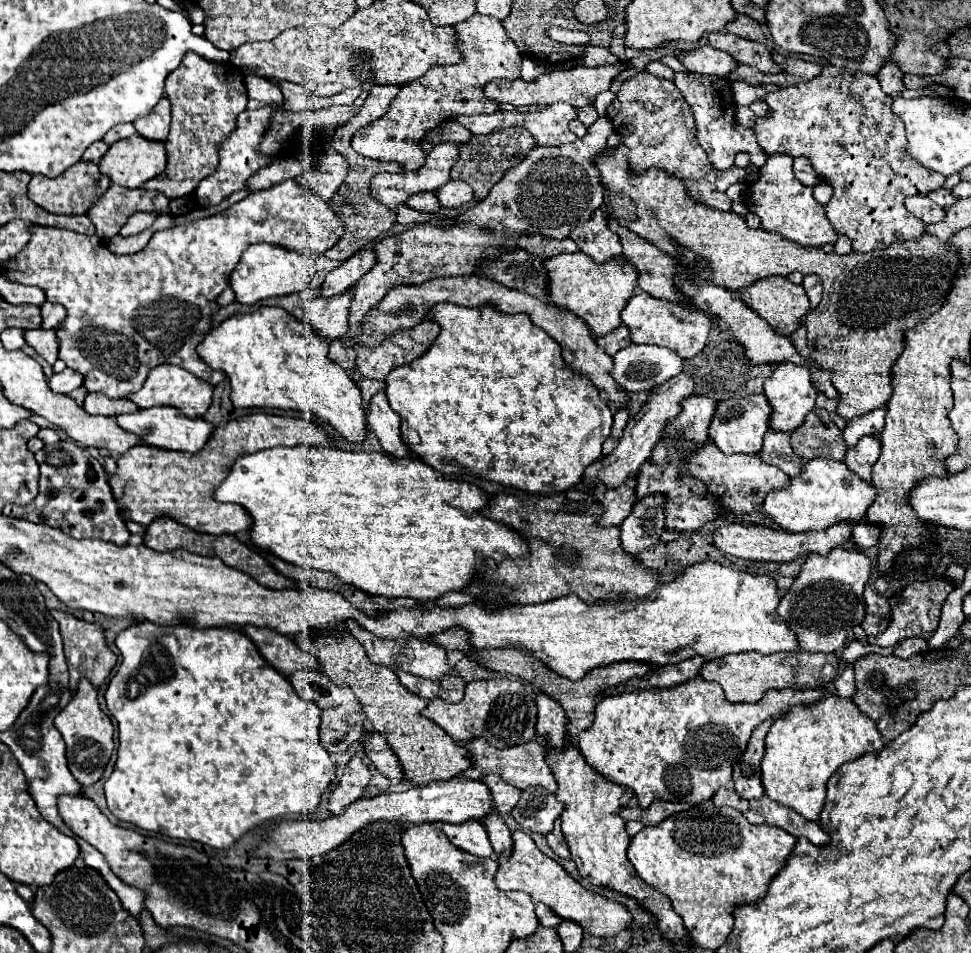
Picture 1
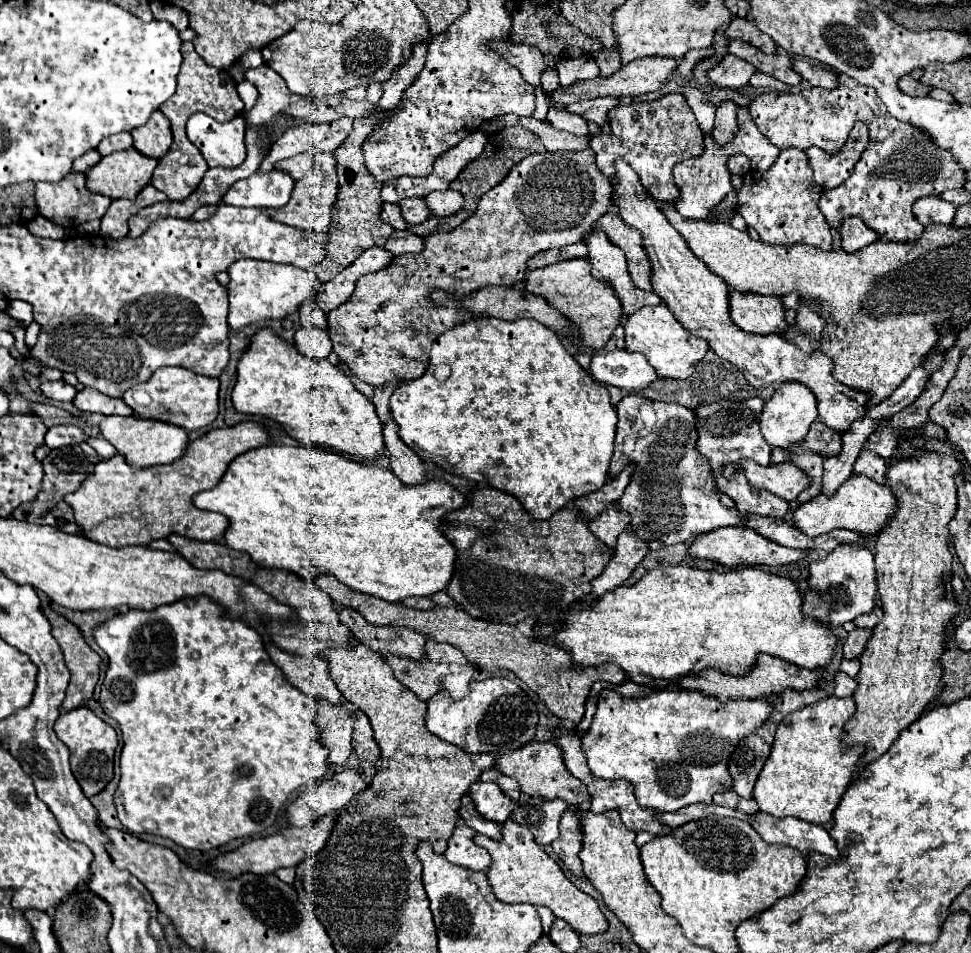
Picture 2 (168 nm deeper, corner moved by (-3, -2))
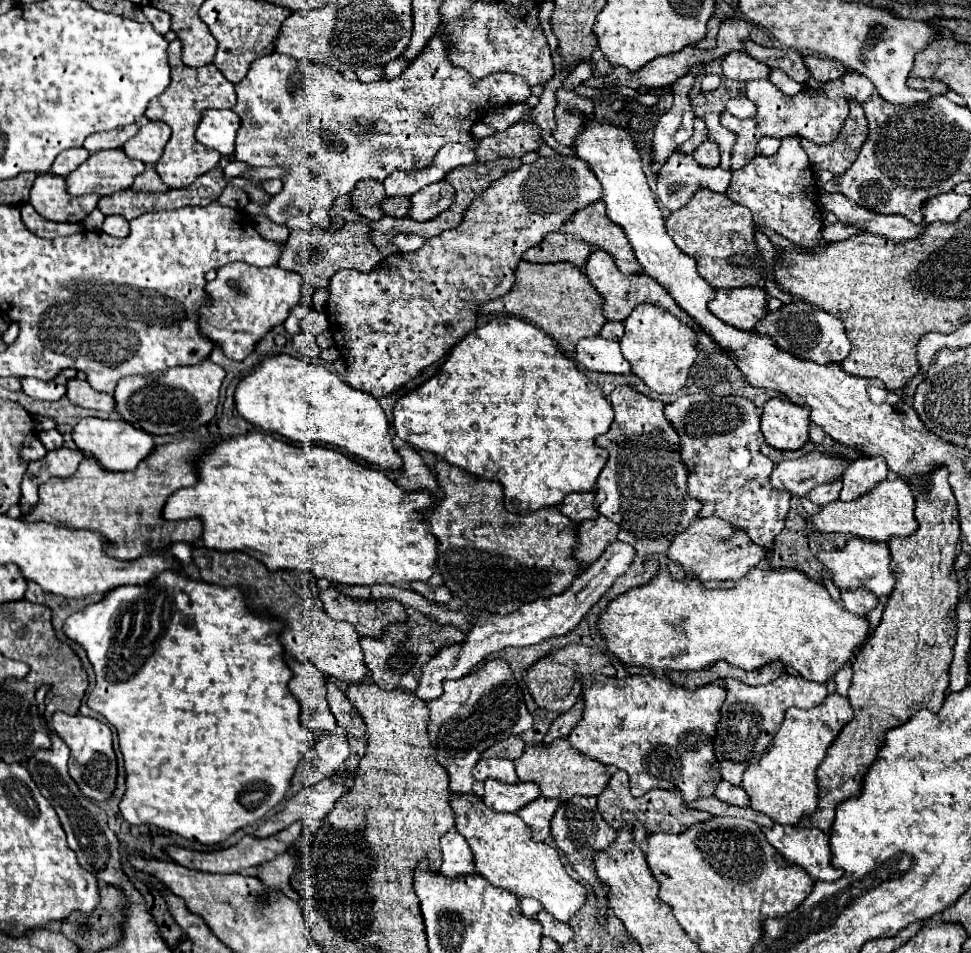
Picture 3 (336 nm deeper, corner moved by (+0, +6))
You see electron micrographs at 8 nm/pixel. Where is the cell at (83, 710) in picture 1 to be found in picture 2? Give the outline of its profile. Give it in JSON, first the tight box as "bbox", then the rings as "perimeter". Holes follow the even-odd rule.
{"bbox":[55,706,117,798],"perimeter":[[[83,706],[65,714],[61,712],[55,722],[55,734],[71,750],[71,770],[85,796],[91,798],[99,794],[113,778],[113,754],[117,748],[115,730]]]}

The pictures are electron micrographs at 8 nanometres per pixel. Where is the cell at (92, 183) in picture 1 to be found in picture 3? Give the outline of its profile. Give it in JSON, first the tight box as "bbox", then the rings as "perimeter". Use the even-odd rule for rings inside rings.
{"bbox":[30,174,100,222],"perimeter":[[[40,174],[30,192],[30,204],[52,222],[82,222],[98,204],[100,196],[72,196],[66,192],[66,178]]]}

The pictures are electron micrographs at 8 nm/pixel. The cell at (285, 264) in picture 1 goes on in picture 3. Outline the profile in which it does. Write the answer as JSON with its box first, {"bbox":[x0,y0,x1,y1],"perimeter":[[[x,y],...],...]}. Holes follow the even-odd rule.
{"bbox":[200,262,304,360],"perimeter":[[[232,262],[226,264],[218,270],[218,276],[214,282],[206,284],[206,292],[210,294],[212,302],[200,308],[200,332],[210,338],[212,342],[216,342],[224,354],[232,360],[244,360],[252,350],[254,344],[274,326],[282,324],[288,318],[288,312],[300,302],[300,294],[302,294],[302,284],[304,280],[300,280],[298,272],[288,272],[280,266],[270,266],[270,268],[258,268],[246,262]]]}

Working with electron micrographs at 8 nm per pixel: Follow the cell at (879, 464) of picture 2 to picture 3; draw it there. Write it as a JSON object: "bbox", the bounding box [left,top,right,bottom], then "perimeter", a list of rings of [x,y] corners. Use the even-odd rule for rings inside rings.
{"bbox":[840,456,888,500],"perimeter":[[[862,456],[852,460],[842,476],[842,492],[840,500],[854,500],[874,488],[888,476],[888,466],[878,456]]]}

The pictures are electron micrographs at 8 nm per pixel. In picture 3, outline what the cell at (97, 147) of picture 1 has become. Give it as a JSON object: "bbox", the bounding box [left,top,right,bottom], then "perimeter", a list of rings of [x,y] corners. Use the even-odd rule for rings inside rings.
{"bbox":[52,148,90,176],"perimeter":[[[70,148],[68,152],[62,152],[56,158],[56,164],[52,164],[52,174],[58,176],[68,176],[70,172],[74,172],[82,162],[86,162],[90,156],[90,152],[86,148]]]}

